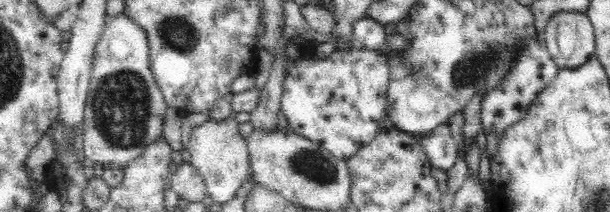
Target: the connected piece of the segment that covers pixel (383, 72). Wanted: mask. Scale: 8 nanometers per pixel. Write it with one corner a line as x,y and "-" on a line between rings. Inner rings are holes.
318,38
307,40
303,44
303,55
288,67
284,78
283,92
280,100
280,110
288,121
288,129
295,134
319,143
339,160
350,159
360,146
371,142
375,133
381,129
381,119
387,115
388,84
390,81
389,63
387,58
363,48
351,50
336,50
324,59
315,58
315,46

